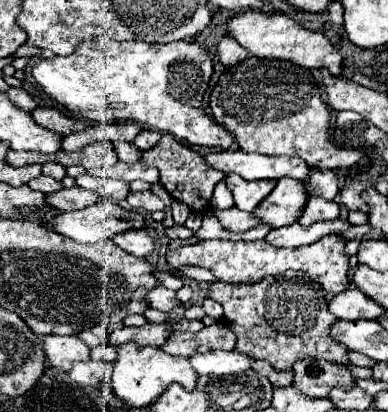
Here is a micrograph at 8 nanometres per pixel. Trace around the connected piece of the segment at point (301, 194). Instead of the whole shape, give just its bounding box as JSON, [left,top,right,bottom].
[254,179,308,229]

